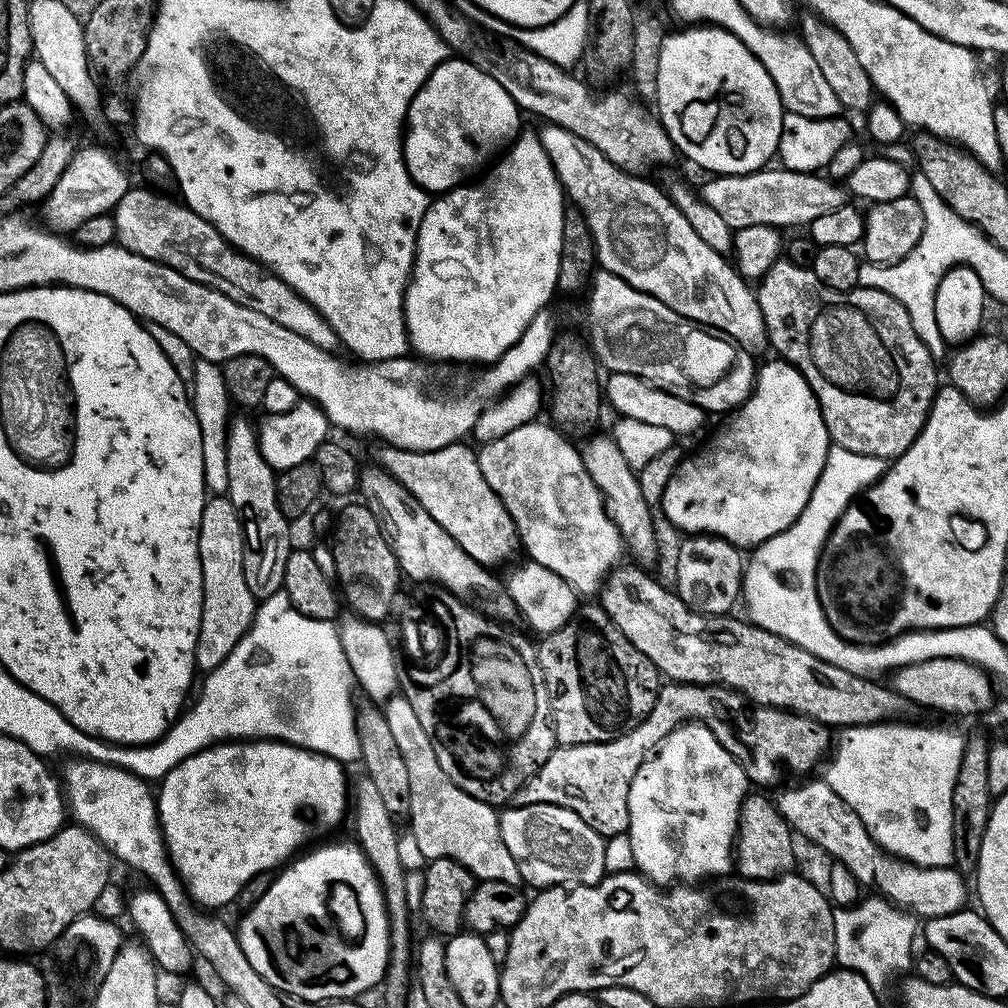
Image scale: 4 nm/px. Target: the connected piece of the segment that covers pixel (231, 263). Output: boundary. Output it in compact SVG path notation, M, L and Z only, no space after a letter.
M129 187L111 213L120 247L166 268L178 270L187 280L218 290L226 294L226 298L242 306L250 306L250 310L258 310L258 314L266 314L266 318L274 318L278 326L286 326L286 330L302 334L302 338L314 342L314 346L324 352L337 351L336 331L313 304L301 298L271 268L265 268L260 261L236 251L212 223L187 204L176 200L159 196L148 188Z

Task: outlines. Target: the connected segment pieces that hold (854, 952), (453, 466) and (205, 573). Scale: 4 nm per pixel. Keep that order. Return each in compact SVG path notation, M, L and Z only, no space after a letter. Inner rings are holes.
M872 894L869 900L861 899L852 907L837 907L834 911L834 942L836 943L836 964L841 969L862 974L872 987L880 990L887 982L888 976L904 964L908 951L912 948L912 912L905 910L879 894Z
M457 442L429 452L411 452L405 448L381 447L379 467L391 476L397 484L408 492L438 522L450 538L470 558L485 566L500 564L515 554L521 547L516 527L498 494L486 482L480 469L475 451L467 448L467 443Z
M224 494L205 499L202 522L198 530L198 554L202 562L202 622L196 643L196 666L201 673L213 672L230 650L248 632L256 613L256 596L250 594L244 573L244 527L238 510Z

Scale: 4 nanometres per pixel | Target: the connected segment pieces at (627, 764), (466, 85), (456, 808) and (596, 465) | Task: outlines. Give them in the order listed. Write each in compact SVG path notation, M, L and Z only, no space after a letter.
M668 682L661 687L658 698L654 702L654 710L650 710L650 714L646 714L644 721L638 726L634 726L634 730L630 730L621 736L615 736L612 740L598 742L597 744L565 744L563 746L557 746L552 749L552 753L550 754L550 758L546 765L546 773L548 772L550 779L560 780L561 786L572 795L570 807L572 807L572 809L574 809L599 836L609 838L620 833L627 833L628 823L630 822L630 806L628 805L630 802L630 782L634 782L634 774L638 774L638 770L643 766L644 761L648 759L650 750L663 744L664 739L667 738L675 728L679 728L680 725L689 722L707 724L708 729L714 734L714 738L718 738L720 745L724 747L727 752L729 752L731 756L741 764L741 766L743 766L744 773L748 775L749 781L751 781L753 785L774 783L775 780L779 778L780 771L783 770L784 764L792 772L808 772L819 762L820 759L823 761L830 752L830 740L828 744L828 732L830 732L829 725L820 724L819 721L812 720L809 716L800 716L797 712L785 712L783 708L768 708L764 704L755 704L749 700L747 696L743 696L740 692L735 692L732 688L725 688L722 684L678 684L675 682Z
M449 58L439 64L420 86L418 94L406 108L404 160L411 178L430 194L443 194L457 187L464 174L502 144L511 143L521 131L521 109L496 79L466 58Z
M402 694L393 695L383 705L383 710L386 722L390 722L390 731L398 742L398 750L402 750L402 759L406 762L410 778L410 831L414 838L418 838L425 861L449 856L462 862L466 870L474 873L477 881L493 880L519 885L518 862L514 862L514 854L510 854L510 850L506 850L506 842L502 842L497 809L466 794L466 790L450 782L446 770L438 766L434 746L430 746L430 738L426 738L426 730L422 730L418 714L414 714L414 706L407 698Z
M611 435L596 436L582 444L584 465L592 481L598 486L600 495L604 497L604 508L608 516L618 526L629 553L637 556L635 559L652 560L656 556L656 528L652 525L653 509L642 498L642 490L638 486L637 469L626 462L622 450L618 450L616 441Z

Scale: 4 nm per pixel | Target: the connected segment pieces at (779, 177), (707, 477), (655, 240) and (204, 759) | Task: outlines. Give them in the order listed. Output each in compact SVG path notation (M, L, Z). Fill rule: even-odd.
M765 166L758 172L741 176L713 175L705 182L704 189L699 189L699 199L704 200L710 210L722 214L726 226L734 230L750 226L770 226L781 230L795 224L808 226L821 214L830 214L830 210L838 210L838 206L849 203L849 193L823 175L792 172L783 166L772 167Z
M775 358L769 364L761 363L756 374L756 383L752 389L751 396L735 409L732 421L701 450L697 456L689 455L681 460L676 467L675 474L666 482L664 497L659 502L659 507L664 508L664 516L676 528L681 528L684 534L707 534L710 536L720 536L723 540L729 540L733 546L741 550L751 550L756 545L766 542L774 534L786 530L802 514L806 502L810 502L810 494L818 482L818 478L824 469L826 454L830 447L830 437L826 430L826 422L820 413L820 403L816 401L816 395L812 392L812 387L806 382L806 378L783 358Z
M545 123L543 127L544 129L538 132L538 138L558 174L560 185L564 187L565 197L584 216L596 247L596 259L603 271L622 278L622 282L634 286L634 290L642 290L658 298L658 302L670 306L678 314L724 333L742 345L747 352L759 354L766 348L768 333L764 327L762 310L756 301L756 293L750 287L749 281L745 280L731 263L728 265L724 261L727 259L721 253L706 246L706 242L698 238L686 214L678 210L678 206L665 189L663 192L658 185L643 180L643 175L623 172L606 158L606 154L602 154L602 150L590 146L590 142L579 140L570 130L550 123Z
M230 740L217 742L210 748L203 748L190 758L186 758L174 770L170 770L158 784L160 831L164 833L164 844L168 847L168 857L171 858L172 866L181 882L184 883L189 897L204 910L220 910L216 908L222 907L223 904L231 905L246 882L249 882L255 875L263 872L271 873L273 870L279 869L285 862L291 861L294 856L292 851L315 828L334 827L343 818L344 812L346 816L350 808L350 776L348 780L344 768L345 765L341 761L323 756L320 752L311 752L308 748L300 748L297 744L286 744L282 740Z

